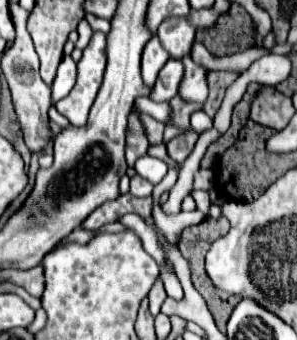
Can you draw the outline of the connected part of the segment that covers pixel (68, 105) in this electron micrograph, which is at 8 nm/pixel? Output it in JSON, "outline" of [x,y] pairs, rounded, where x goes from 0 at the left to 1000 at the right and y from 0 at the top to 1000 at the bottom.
{"outline":[[[313,97],[306,126],[279,144],[279,168],[259,185],[259,244],[246,268],[185,303],[192,326],[232,350],[246,374],[293,368],[300,321],[327,285],[360,191],[360,109]]]}

